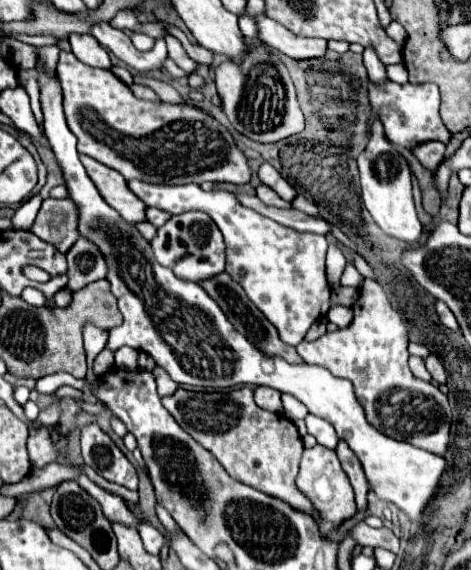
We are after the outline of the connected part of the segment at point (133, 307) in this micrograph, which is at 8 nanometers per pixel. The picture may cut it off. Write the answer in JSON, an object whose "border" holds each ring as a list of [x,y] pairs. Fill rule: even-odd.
{"border":[[[39,56],[35,70],[41,92],[41,110],[45,116],[45,136],[63,170],[71,198],[79,204],[79,234],[89,236],[89,240],[93,240],[107,258],[107,280],[111,282],[111,290],[117,296],[119,310],[123,314],[123,324],[109,332],[105,348],[115,352],[121,346],[131,346],[147,352],[177,384],[191,384],[199,388],[231,388],[237,384],[253,384],[297,396],[311,414],[333,424],[337,436],[343,438],[357,454],[363,464],[369,488],[377,498],[393,502],[413,522],[423,520],[423,512],[429,508],[429,502],[435,500],[441,476],[445,474],[445,458],[377,432],[365,420],[363,408],[357,402],[353,384],[349,384],[349,380],[335,378],[321,366],[287,364],[281,358],[267,358],[233,328],[217,302],[199,284],[179,280],[173,276],[173,272],[169,272],[169,268],[157,264],[149,242],[135,230],[133,224],[121,220],[121,216],[117,216],[117,212],[105,204],[95,184],[87,176],[75,148],[77,140],[65,122],[59,78],[49,74],[41,62],[43,60]]]}

